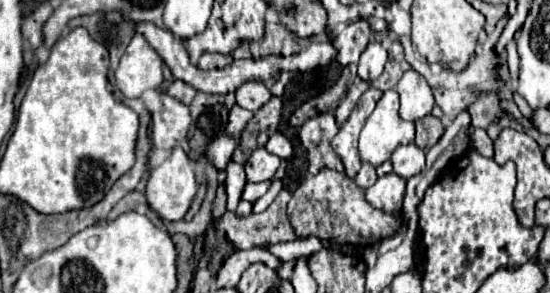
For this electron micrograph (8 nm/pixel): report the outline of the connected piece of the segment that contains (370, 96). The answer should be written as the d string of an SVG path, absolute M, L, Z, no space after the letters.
M370 87L358 101L358 105L354 107L352 115L346 119L346 123L340 127L338 135L332 139L332 149L336 151L336 155L342 159L344 167L346 167L346 175L352 179L358 169L360 169L360 157L358 157L358 135L366 123L366 119L370 117L370 113L374 111L378 99L382 97L382 91L376 87Z

